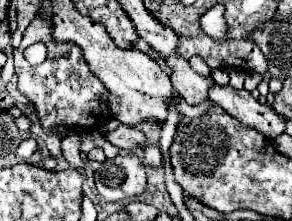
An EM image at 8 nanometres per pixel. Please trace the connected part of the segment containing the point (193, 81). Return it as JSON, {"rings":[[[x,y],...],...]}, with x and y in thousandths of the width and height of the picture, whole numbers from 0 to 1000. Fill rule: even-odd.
{"rings":[[[531,235],[531,253],[551,253],[572,290],[572,308],[586,317],[579,353],[586,380],[599,398],[599,416],[640,462],[640,471],[688,471],[709,452],[709,416],[729,389],[729,353],[695,353],[682,344],[640,271],[606,262],[606,253],[558,253],[545,235]]]}

